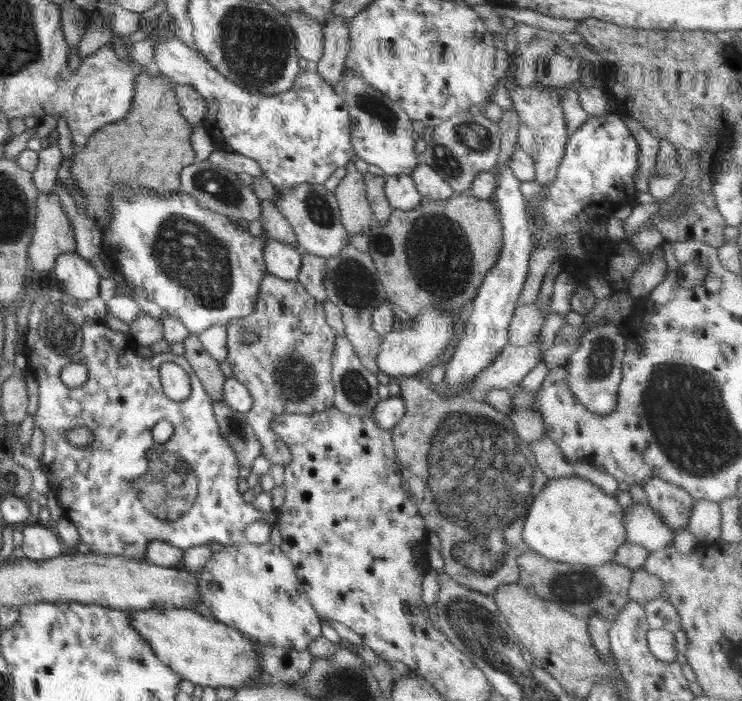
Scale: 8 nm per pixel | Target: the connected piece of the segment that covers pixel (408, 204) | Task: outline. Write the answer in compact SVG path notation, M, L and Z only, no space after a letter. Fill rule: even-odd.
M410 175L385 176L383 189L394 209L412 210L422 203L421 194Z

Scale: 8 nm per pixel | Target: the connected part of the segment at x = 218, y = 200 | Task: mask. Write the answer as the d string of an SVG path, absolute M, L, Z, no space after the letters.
M209 159L195 160L191 165L181 170L180 189L186 191L200 206L213 210L214 212L238 219L249 221L259 218L261 213L261 200L256 197L254 191L246 186L239 174L231 169L210 163Z

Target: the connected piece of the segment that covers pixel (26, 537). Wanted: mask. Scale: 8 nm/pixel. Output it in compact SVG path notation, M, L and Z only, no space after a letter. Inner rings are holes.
M28 521L28 525L24 527L21 547L24 558L31 561L41 561L62 555L65 548L49 525L39 524L36 521Z

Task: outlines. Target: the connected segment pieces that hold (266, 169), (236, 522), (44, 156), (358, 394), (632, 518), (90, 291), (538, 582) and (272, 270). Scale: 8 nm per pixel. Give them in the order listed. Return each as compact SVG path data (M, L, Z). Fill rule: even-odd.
M166 37L153 46L152 64L160 74L190 85L205 98L207 115L201 124L206 136L217 146L256 160L276 191L302 183L323 184L355 154L342 92L330 86L313 66L298 74L290 90L266 95L238 86L178 37Z
M46 288L44 292L41 292L40 296L38 296L31 305L27 322L29 329L24 336L24 354L27 356L27 370L33 374L34 378L36 378L36 382L39 383L39 405L37 411L33 414L33 419L35 426L41 428L44 434L44 450L42 457L39 458L40 468L42 472L46 474L46 478L48 478L49 490L55 494L57 502L62 509L63 517L76 526L80 540L90 547L90 552L111 556L130 557L139 560L143 560L147 546L152 541L167 542L182 550L198 545L206 545L211 542L221 544L222 546L236 545L244 542L244 531L246 530L246 527L250 526L252 522L256 522L257 520L265 520L268 515L258 512L258 510L254 508L253 503L244 501L242 493L240 493L240 490L238 489L238 459L236 458L235 452L230 446L230 443L220 432L218 423L215 421L215 414L212 408L213 401L209 398L209 394L206 394L205 388L196 377L194 370L190 367L190 364L185 357L170 352L159 354L154 353L154 356L151 358L141 357L138 355L139 346L134 340L132 340L132 338L130 338L129 333L114 331L107 327L106 324L102 322L95 323L93 320L85 320L84 324L81 326L83 343L81 344L81 349L78 350L76 354L70 354L70 356L62 356L61 354L58 354L58 350L56 350L54 346L50 346L50 342L44 342L44 340L39 337L37 328L44 315L44 309L46 309L48 301L54 300L54 303L58 303L58 300L60 300L60 298L64 299L64 296L66 296L66 294L62 294L61 290L58 290L58 288ZM166 362L178 364L191 380L192 392L186 400L176 402L175 400L170 400L166 394L164 394L163 386L161 385L159 378L159 367ZM70 363L79 363L86 366L86 369L88 370L88 379L86 380L86 383L77 387L69 387L62 383L60 373L62 373L62 369ZM162 419L171 422L174 428L172 436L165 442L164 446L161 446L158 443L155 444L154 439L152 439L152 428L154 428L154 425L158 424ZM76 426L86 426L86 428L92 432L94 440L92 440L87 446L78 447L68 443L66 432L71 428L76 428Z
M57 142L50 143L39 151L39 161L32 172L38 194L47 195L54 192L61 162L63 162L62 152Z
M338 336L331 358L332 382L335 386L333 406L342 412L362 415L371 412L378 404L379 382L359 362L352 343Z
M632 503L624 511L624 526L625 526L625 542L638 544L646 547L650 552L656 552L666 548L671 542L675 535L672 530L662 518L658 518L658 512L650 508L649 505L643 505L638 503Z
M77 253L60 256L52 271L68 296L83 301L100 296L101 276Z
M528 550L517 558L517 565L519 566L517 583L520 586L532 589L540 598L580 619L588 620L593 612L597 612L606 618L605 621L610 626L629 601L628 591L634 570L616 564L612 560L600 566L570 565L550 560Z
M269 238L264 244L264 263L269 274L292 280L298 277L301 270L303 251L290 244L284 244Z

